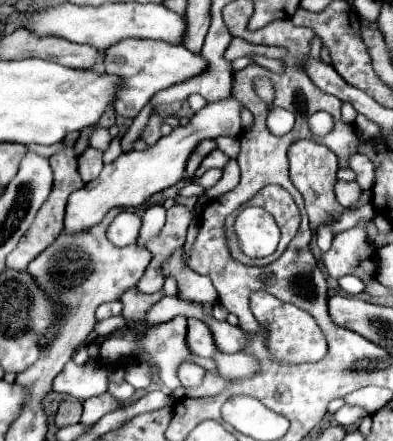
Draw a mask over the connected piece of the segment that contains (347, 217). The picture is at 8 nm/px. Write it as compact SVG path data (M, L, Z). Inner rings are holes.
M301 139L289 147L291 181L305 199L305 211L309 215L309 225L315 233L319 231L319 227L327 225L331 229L331 233L337 235L337 233L343 233L343 231L351 229L353 225L357 225L357 221L374 219L377 215L372 203L368 204L368 207L361 207L355 211L337 203L335 193L333 193L333 187L337 183L337 169L339 169L337 157L333 155L333 151L329 151L325 145L313 141L313 139Z

